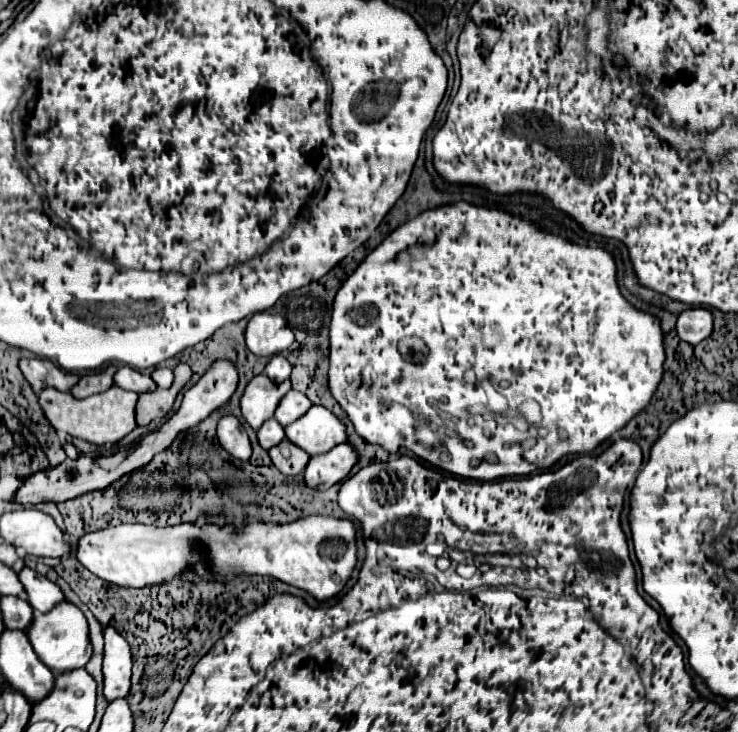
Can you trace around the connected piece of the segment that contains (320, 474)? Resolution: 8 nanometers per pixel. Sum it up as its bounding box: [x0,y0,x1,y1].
[305,442,359,488]

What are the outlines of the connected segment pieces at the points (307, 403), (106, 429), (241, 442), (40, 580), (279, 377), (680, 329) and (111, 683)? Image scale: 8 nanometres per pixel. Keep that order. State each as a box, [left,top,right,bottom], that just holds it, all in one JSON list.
[[275,390,311,426],[39,386,137,444],[217,416,251,460],[19,568,65,612],[265,354,291,382],[677,308,713,346],[101,626,131,702]]

